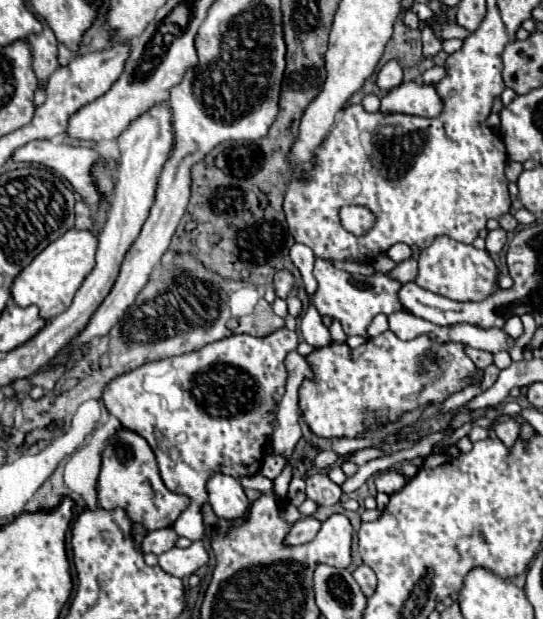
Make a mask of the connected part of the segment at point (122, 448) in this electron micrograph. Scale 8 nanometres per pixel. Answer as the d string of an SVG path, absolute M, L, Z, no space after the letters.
M117 429L113 439L101 451L101 473L97 483L97 503L103 509L123 507L133 523L145 525L147 531L171 527L181 511L189 505L185 495L169 491L159 475L155 455L149 443L129 429Z

